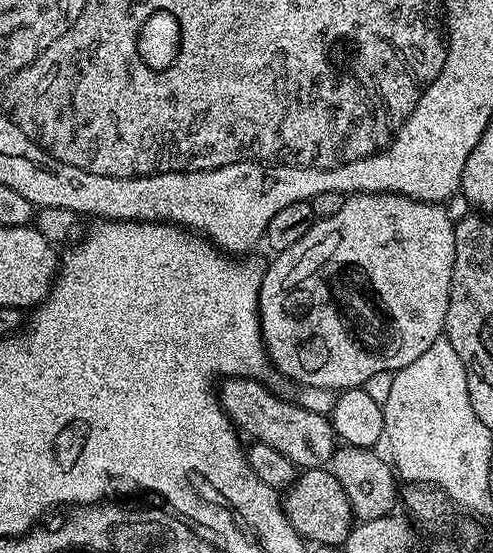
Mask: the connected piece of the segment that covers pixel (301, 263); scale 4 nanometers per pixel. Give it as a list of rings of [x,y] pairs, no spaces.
[[[359,192],[346,196],[344,206],[340,206],[340,210],[336,210],[336,214],[332,214],[332,218],[327,220],[315,219],[314,224],[308,230],[308,234],[304,234],[304,238],[300,238],[300,242],[296,242],[296,246],[288,246],[288,250],[277,253],[273,257],[267,268],[262,272],[262,285],[260,286],[260,294],[258,295],[258,317],[260,318],[260,326],[262,327],[262,341],[266,344],[266,354],[270,357],[271,365],[275,369],[278,368],[290,380],[295,380],[295,385],[303,388],[329,388],[331,390],[341,390],[344,388],[360,388],[367,382],[368,378],[372,378],[372,374],[380,374],[381,372],[395,373],[399,372],[404,366],[408,366],[408,362],[416,362],[416,358],[420,358],[420,354],[424,354],[424,350],[428,350],[428,346],[432,346],[432,342],[436,342],[443,335],[446,327],[446,315],[448,314],[448,302],[450,301],[450,291],[452,290],[452,270],[456,262],[456,234],[454,233],[455,221],[451,220],[450,215],[441,203],[431,202],[428,200],[413,200],[407,196],[397,196],[394,192]]]

